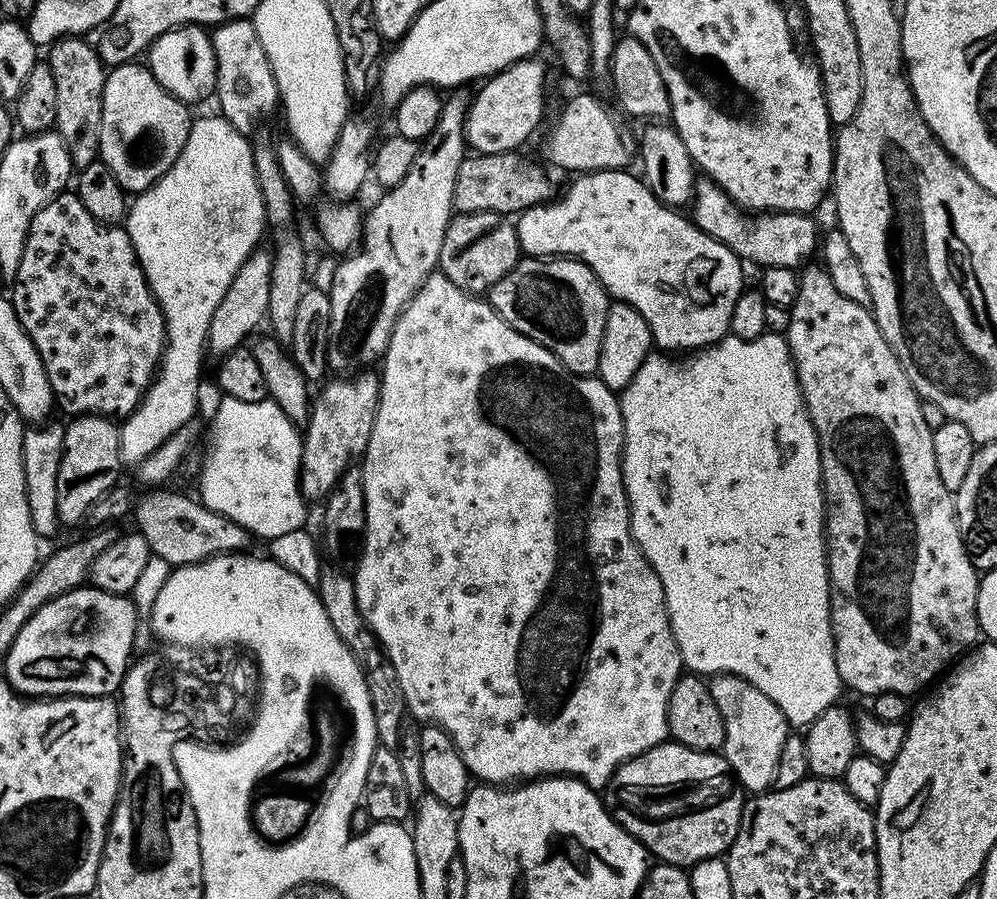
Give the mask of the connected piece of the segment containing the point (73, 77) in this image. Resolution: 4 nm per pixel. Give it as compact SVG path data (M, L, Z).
M63 37L49 45L46 63L51 68L58 89L58 114L55 131L59 132L73 165L77 169L90 166L100 155L102 130L102 98L106 68L95 47L83 37Z

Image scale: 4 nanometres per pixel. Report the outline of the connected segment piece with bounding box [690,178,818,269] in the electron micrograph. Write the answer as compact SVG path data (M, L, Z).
M700 178L693 183L692 199L690 201L690 219L697 228L700 228L707 236L714 238L718 242L722 242L741 261L752 264L760 264L761 269L770 266L786 266L787 268L799 269L808 260L818 248L818 232L816 236L816 224L811 219L811 215L803 212L762 212L753 214L751 211L745 210L730 199L728 195L721 190L712 180Z

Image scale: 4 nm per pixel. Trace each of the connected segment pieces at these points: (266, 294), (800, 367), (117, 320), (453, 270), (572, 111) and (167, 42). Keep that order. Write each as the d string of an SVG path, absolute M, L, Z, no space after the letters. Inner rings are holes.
M257 250L249 256L247 262L238 270L230 290L222 298L218 310L210 318L210 330L206 348L219 358L227 358L245 343L244 339L261 323L265 323L270 302L270 278L272 277L272 252Z
M805 267L799 273L800 289L798 298L790 309L791 316L786 339L792 355L792 365L796 368L796 380L800 383L804 405L808 407L810 422L818 434L820 469L824 483L824 531L828 545L828 583L832 585L832 637L838 674L841 685L845 689L853 688L854 691L861 692L865 698L887 692L911 697L912 692L923 693L953 661L965 655L981 639L978 626L980 576L962 542L962 534L956 521L956 502L953 493L948 492L946 486L942 486L942 478L938 478L938 462L934 462L934 442L932 441L934 430L926 426L926 418L922 418L922 401L916 388L910 382L910 378L906 378L906 370L902 370L894 350L886 342L876 317L871 311L863 304L850 302L850 298L839 293L834 282L830 282L830 274L824 271L823 267L807 268Z
M65 190L50 202L46 202L46 206L42 206L42 210L38 210L34 214L34 218L30 222L26 246L22 250L22 266L18 266L18 274L11 288L10 299L13 308L17 312L21 326L25 328L26 334L37 347L38 354L41 355L59 411L69 412L67 415L72 418L77 416L127 418L142 402L149 386L155 380L156 370L160 366L160 358L164 355L164 342L168 339L160 304L154 298L154 294L146 282L144 271L138 262L138 254L130 242L127 231L120 226L98 222L90 214L90 210L86 210L86 206L82 206L75 191Z
M462 212L453 215L442 238L439 271L469 294L484 294L522 258L516 225L499 212Z
M580 92L564 109L560 112L560 117L556 120L556 125L552 128L552 133L548 136L548 141L544 144L544 152L548 155L548 160L556 168L565 168L571 174L583 174L586 172L614 172L624 170L629 167L628 163L633 163L634 152L628 149L628 144L624 141L624 132L620 129L618 121L612 117L612 112L596 96L591 96L588 92Z
M183 24L162 34L146 53L146 66L171 96L177 96L189 106L213 95L216 90L216 59L211 35L201 26Z

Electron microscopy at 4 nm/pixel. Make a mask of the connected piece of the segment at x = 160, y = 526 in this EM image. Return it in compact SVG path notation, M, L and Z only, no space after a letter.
M156 488L137 501L133 511L137 531L146 538L153 555L164 558L171 567L197 564L225 552L247 549L250 535L242 526L215 513L195 497L190 498L180 492Z

